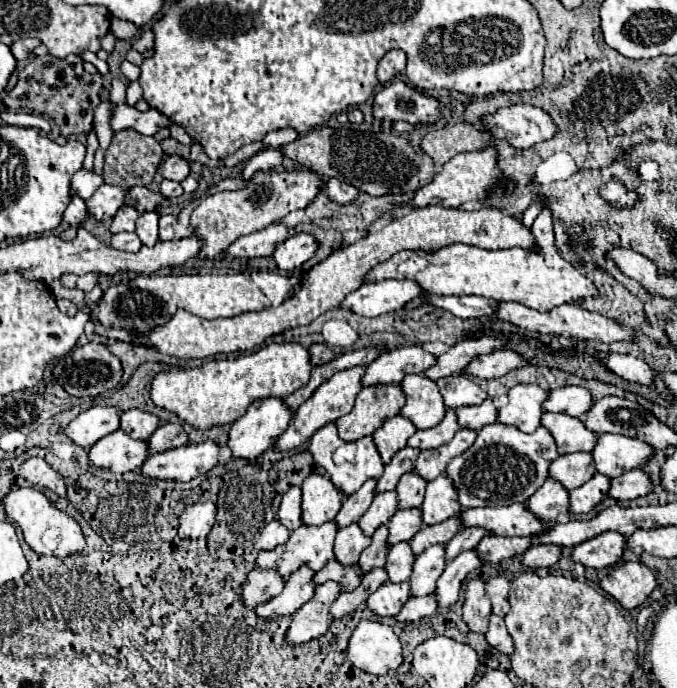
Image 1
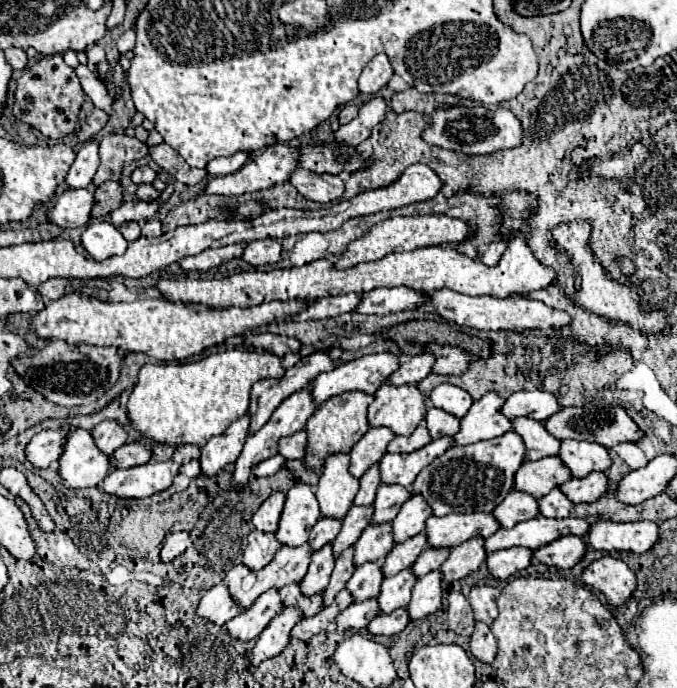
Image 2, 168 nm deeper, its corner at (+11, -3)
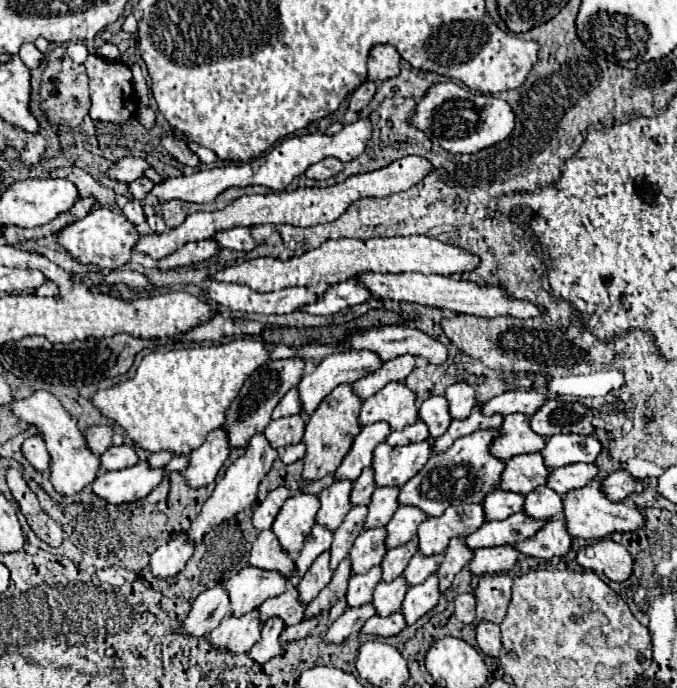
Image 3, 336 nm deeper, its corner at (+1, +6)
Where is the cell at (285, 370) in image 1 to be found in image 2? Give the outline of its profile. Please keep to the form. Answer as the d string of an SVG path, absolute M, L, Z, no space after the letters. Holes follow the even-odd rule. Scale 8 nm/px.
M226 350L186 364L146 364L138 372L138 382L128 400L128 416L136 430L154 442L204 446L212 436L222 434L234 420L244 416L250 406L254 382L264 378L282 378L286 368L276 354L266 350Z

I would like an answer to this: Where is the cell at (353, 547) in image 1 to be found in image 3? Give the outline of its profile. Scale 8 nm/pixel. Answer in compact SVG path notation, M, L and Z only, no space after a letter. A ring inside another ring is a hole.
M324 551L312 563L312 567L308 569L308 573L300 579L300 583L298 583L298 597L300 597L300 601L310 603L330 583L332 571L328 567L328 561L330 561L330 553Z

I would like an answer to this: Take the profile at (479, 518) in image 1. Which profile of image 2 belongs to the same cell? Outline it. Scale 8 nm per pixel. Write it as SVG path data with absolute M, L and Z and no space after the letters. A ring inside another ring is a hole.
M472 512L472 514L446 514L446 516L430 516L426 520L426 534L428 546L442 548L442 546L458 546L470 538L496 534L500 530L498 520L486 512Z

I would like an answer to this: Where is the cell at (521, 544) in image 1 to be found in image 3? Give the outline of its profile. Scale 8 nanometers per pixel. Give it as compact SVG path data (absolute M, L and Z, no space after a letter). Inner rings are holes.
M454 537L454 539L448 543L446 551L444 551L444 561L442 561L440 569L436 571L440 593L444 593L444 591L450 587L454 575L456 575L462 567L466 567L470 559L472 559L472 549L468 549L468 547L464 545L464 539Z

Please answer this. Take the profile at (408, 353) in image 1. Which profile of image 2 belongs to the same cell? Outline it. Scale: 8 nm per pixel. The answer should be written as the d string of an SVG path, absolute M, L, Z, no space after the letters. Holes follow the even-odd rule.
M392 352L360 356L356 360L336 366L332 372L320 374L312 386L312 396L316 404L330 400L332 396L344 394L348 390L360 390L366 394L376 394L376 390L398 370L398 356Z

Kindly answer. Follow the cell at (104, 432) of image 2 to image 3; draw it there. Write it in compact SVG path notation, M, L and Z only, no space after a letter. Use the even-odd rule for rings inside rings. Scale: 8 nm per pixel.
M106 425L90 427L84 431L84 439L86 439L88 449L92 449L92 453L102 455L112 443L112 427L106 427Z

